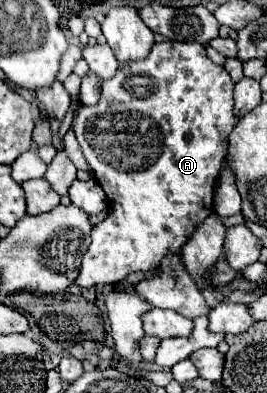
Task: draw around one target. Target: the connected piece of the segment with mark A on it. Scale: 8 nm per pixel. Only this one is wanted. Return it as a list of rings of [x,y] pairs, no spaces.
[[[159,42],[153,44],[151,52],[147,58],[143,60],[133,60],[133,62],[125,62],[117,68],[117,74],[109,80],[103,80],[103,88],[101,88],[101,98],[95,106],[79,106],[77,118],[73,122],[73,130],[75,136],[83,148],[83,154],[99,182],[99,186],[103,188],[103,192],[107,194],[109,200],[109,208],[111,214],[99,222],[93,228],[93,242],[89,246],[89,250],[83,256],[83,264],[79,270],[79,276],[75,280],[77,286],[81,288],[91,288],[91,286],[103,286],[103,284],[115,284],[119,280],[123,280],[127,274],[131,272],[147,272],[153,270],[155,266],[159,266],[163,254],[167,254],[167,250],[181,250],[181,246],[189,240],[189,236],[193,234],[195,226],[201,224],[209,214],[213,214],[213,194],[215,194],[215,182],[219,178],[221,172],[221,164],[223,164],[223,154],[227,150],[227,138],[231,134],[231,130],[237,126],[239,116],[233,112],[233,80],[229,78],[229,74],[225,72],[223,66],[211,62],[207,58],[205,46],[199,42]]]

